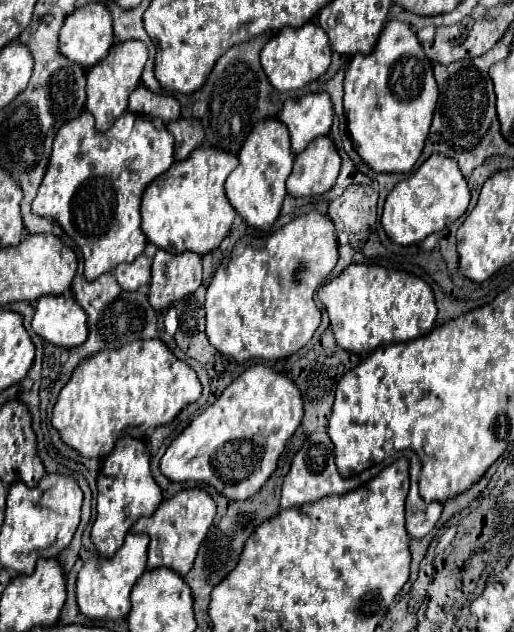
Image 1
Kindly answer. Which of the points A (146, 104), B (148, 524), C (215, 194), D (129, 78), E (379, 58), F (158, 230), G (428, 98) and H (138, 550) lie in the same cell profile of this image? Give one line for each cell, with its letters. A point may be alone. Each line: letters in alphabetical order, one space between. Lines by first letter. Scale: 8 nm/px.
A
B
C F
D
E G
H

